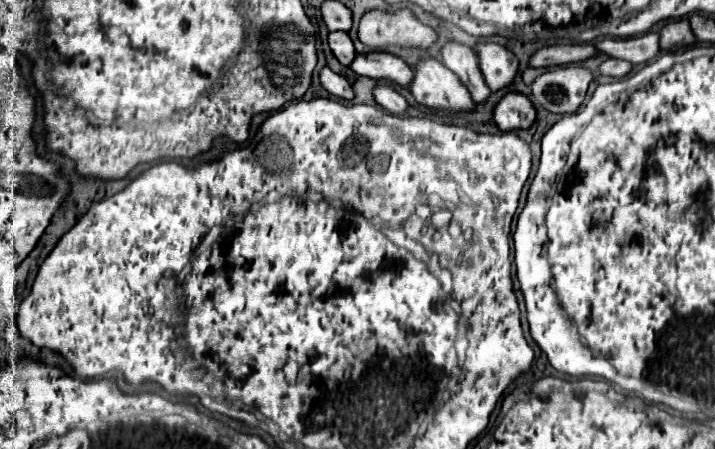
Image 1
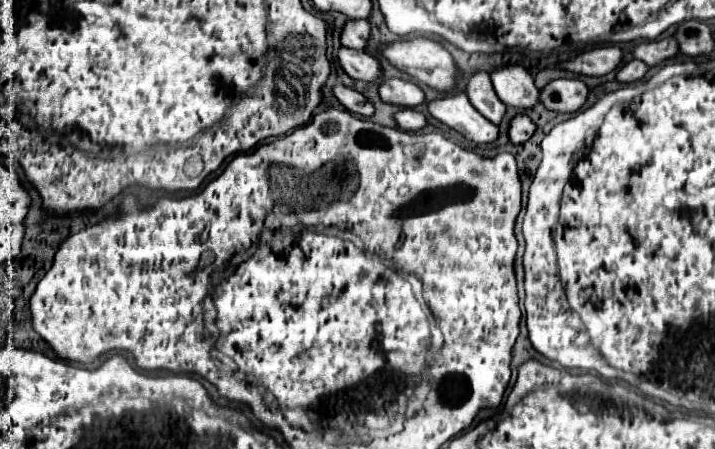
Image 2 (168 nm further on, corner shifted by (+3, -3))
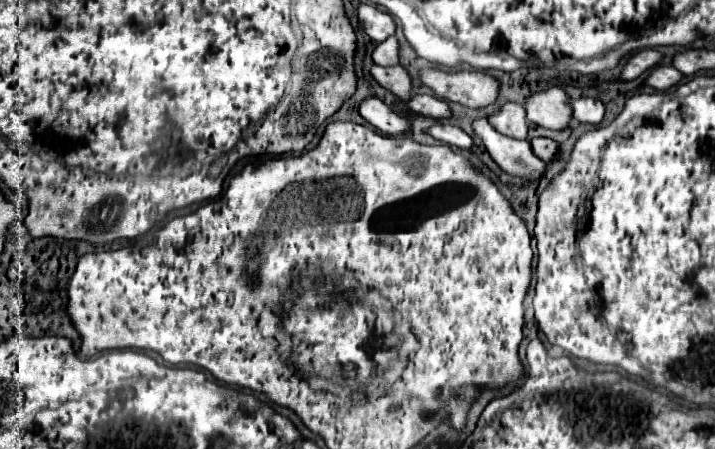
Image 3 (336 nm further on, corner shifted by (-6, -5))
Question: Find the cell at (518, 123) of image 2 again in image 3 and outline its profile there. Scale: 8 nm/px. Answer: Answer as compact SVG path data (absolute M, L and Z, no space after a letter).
M534 138L530 144L532 144L536 156L542 158L544 162L554 162L558 158L558 144L554 140L550 140L550 138Z

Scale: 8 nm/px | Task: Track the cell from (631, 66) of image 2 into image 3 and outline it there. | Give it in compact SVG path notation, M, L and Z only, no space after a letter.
M656 66L650 76L648 76L648 84L656 90L670 90L672 86L676 86L682 80L682 72L676 70L674 66Z

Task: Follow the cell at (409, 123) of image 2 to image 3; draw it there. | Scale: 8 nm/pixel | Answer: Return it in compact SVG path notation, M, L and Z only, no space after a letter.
M442 124L442 126L432 126L428 130L436 140L448 144L448 146L456 146L456 148L462 148L462 150L472 150L474 146L474 140L460 128L452 126L452 124Z

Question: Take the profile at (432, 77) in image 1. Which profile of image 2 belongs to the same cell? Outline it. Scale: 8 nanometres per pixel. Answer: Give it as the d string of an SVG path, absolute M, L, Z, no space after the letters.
M455 92L453 96L435 98L427 102L427 112L477 144L493 142L499 132L493 122L489 122L471 106L465 92Z

